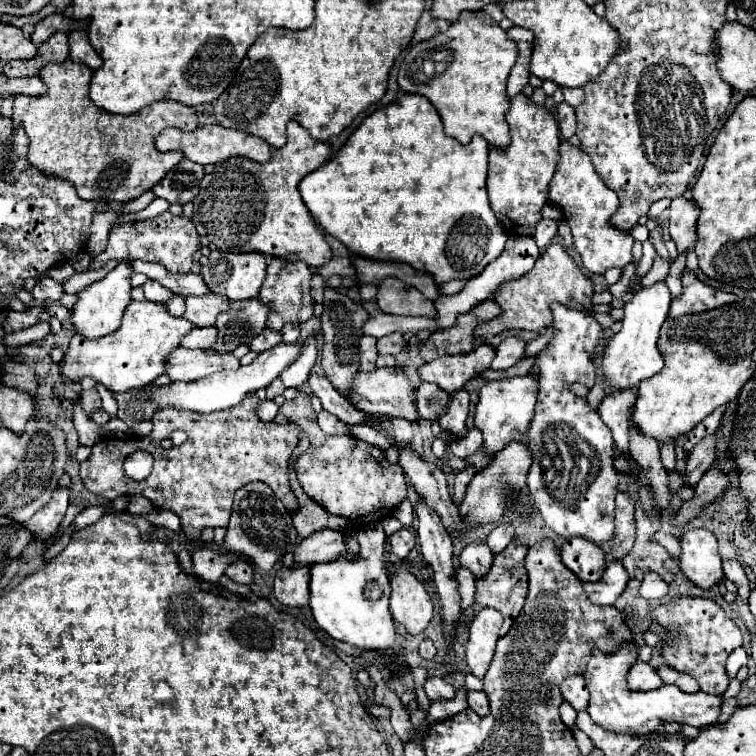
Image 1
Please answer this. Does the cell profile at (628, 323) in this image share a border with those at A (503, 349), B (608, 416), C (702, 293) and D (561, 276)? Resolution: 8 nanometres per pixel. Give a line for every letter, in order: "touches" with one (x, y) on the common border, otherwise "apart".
A: apart
B: touches (620, 389)
C: touches (669, 306)
D: apart

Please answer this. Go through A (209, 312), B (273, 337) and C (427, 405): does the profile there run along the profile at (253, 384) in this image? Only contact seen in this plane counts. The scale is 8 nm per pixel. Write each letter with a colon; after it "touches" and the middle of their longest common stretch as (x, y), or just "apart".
A: apart
B: touches (269, 349)
C: apart

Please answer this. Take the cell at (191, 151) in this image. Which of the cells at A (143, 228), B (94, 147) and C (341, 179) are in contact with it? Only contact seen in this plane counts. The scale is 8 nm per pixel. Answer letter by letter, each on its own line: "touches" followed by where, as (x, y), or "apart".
A: apart
B: touches (172, 150)
C: apart

